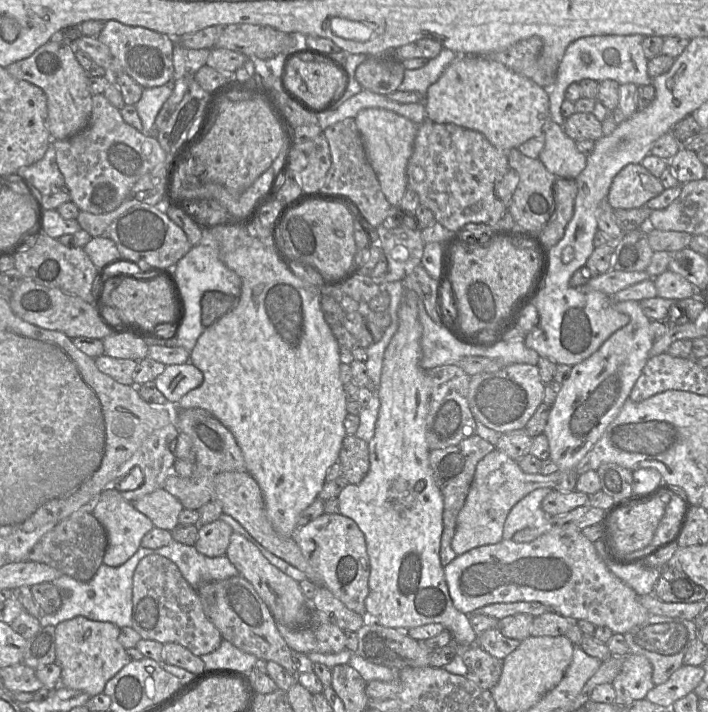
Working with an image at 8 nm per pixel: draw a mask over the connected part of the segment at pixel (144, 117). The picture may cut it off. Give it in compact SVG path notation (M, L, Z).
M174 81L157 87L143 88L140 100L135 104L135 109L142 122L142 133L146 136L153 135L155 118L164 102L170 97Z

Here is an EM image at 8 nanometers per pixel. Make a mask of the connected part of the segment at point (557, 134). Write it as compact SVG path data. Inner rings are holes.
M548 119L544 124L543 131L545 133L545 143L538 159L556 177L575 179L586 167L587 155L579 152L575 141L565 134L563 126L560 126L551 119Z

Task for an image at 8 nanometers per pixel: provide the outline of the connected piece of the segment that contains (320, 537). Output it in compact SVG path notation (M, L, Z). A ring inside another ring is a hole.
M323 513L297 528L294 540L316 572L321 585L326 587L348 609L366 616L364 601L369 592L370 567L365 537L356 522L340 513Z

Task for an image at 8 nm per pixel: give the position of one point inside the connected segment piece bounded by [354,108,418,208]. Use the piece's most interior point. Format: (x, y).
(388, 138)

